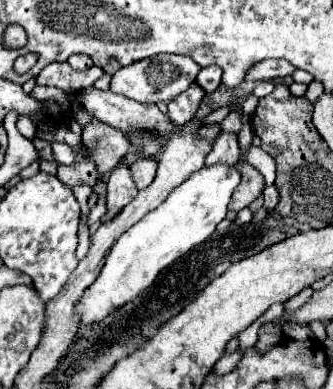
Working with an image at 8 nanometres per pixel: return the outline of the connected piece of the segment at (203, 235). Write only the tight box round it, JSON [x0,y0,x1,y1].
[78,164,240,326]

